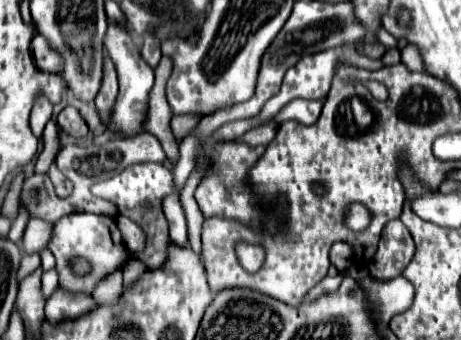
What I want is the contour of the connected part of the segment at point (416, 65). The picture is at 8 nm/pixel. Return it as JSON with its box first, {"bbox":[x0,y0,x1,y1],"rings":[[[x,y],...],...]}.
{"bbox":[400,46,422,72],"rings":[[[406,46],[402,52],[400,52],[400,58],[402,58],[402,64],[412,70],[412,72],[422,72],[422,58],[418,54],[418,50],[414,46]]]}

